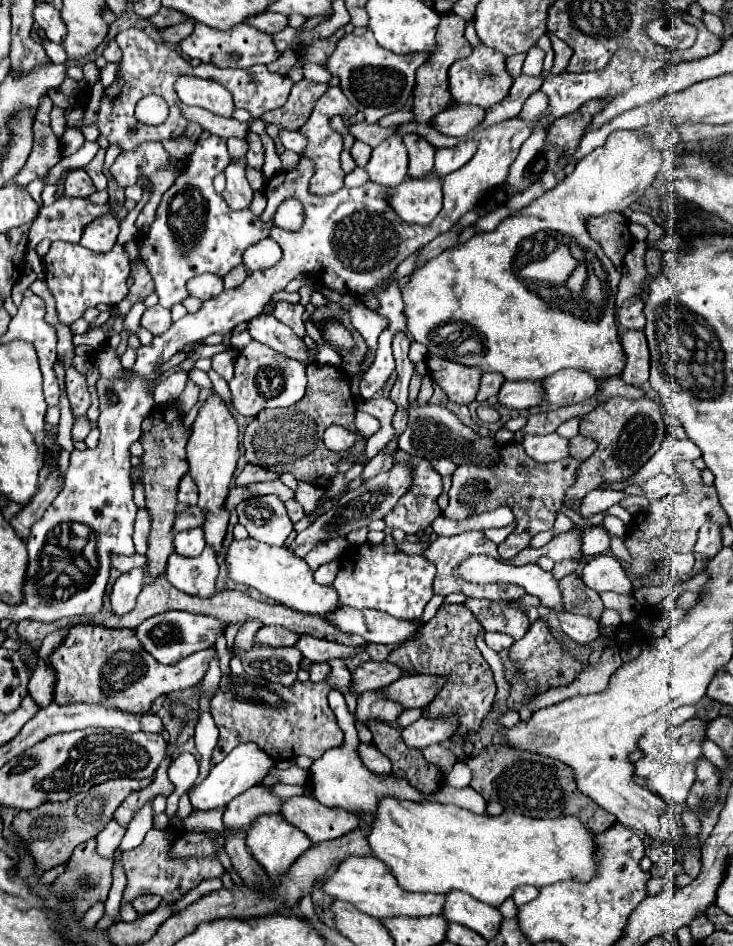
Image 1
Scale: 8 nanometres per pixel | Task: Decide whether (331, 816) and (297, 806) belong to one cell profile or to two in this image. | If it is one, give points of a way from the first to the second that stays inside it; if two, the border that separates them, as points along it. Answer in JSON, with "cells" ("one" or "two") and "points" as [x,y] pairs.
{"cells":"one","points":[[311,818]]}

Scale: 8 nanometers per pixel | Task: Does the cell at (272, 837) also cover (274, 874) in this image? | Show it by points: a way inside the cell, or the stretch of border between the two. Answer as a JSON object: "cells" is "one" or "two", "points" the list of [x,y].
{"cells":"one","points":[[274,856]]}

